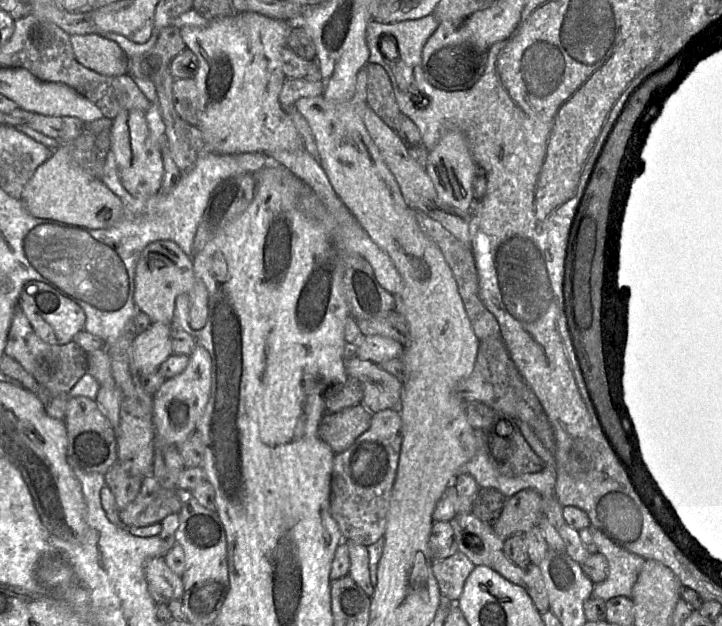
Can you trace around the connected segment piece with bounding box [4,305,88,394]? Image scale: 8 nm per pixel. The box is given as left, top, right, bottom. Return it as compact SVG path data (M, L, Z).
M20 305L14 311L4 355L15 359L39 385L53 394L69 394L72 387L87 372L88 354L71 341L63 345L52 345L40 339L32 329Z

